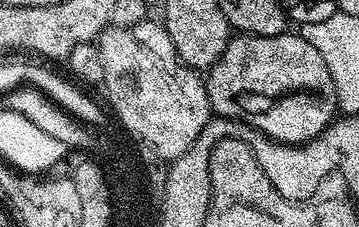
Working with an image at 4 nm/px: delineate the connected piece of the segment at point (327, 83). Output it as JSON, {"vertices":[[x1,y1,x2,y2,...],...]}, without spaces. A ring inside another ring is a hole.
{"vertices":[[297,32,279,36,238,33,230,37,223,56,209,67,203,81,209,109,216,117,243,122,278,144,310,142,328,128,339,110,323,56]]}

